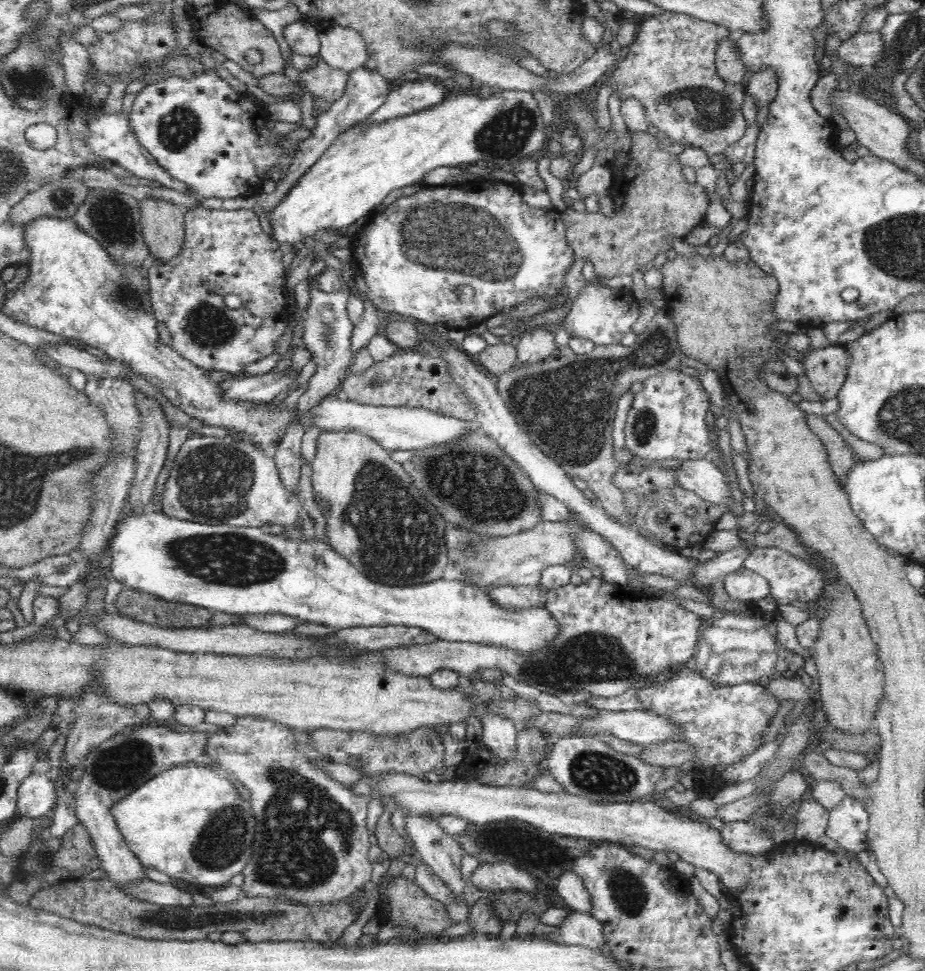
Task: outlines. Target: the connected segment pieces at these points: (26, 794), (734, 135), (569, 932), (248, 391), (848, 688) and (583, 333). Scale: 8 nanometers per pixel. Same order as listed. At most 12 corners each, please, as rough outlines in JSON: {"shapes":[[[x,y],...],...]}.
{"shapes":[[[32,773],[19,784],[18,815],[38,820],[56,806],[56,788]],[[663,11],[608,84],[682,146],[724,153],[746,94],[714,23]],[[567,909],[556,927],[566,945],[601,948],[600,921]],[[270,371],[221,384],[222,400],[270,403],[297,376]],[[849,584],[811,650],[828,724],[874,730],[884,665]],[[588,284],[563,320],[570,338],[619,346],[640,306],[631,288]]]}

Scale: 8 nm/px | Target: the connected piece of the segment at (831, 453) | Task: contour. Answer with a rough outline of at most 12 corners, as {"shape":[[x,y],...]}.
{"shape":[[824,417],[806,423],[824,443],[834,475],[845,478],[859,461]]}

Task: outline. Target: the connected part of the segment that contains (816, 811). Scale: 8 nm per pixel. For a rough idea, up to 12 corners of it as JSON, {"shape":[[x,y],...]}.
{"shape":[[808,798],[795,817],[795,840],[819,843],[829,810]]}

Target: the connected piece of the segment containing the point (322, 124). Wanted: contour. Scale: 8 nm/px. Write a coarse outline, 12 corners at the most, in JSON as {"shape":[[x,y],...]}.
{"shape":[[379,72],[349,74],[344,94],[318,114],[290,172],[263,200],[266,214],[352,122],[366,120],[391,91]]}

